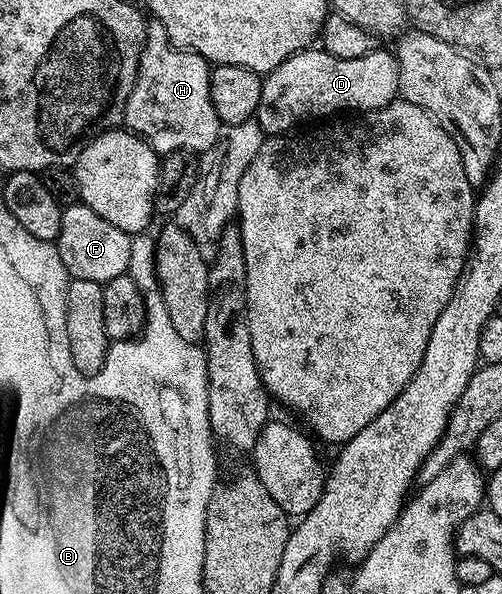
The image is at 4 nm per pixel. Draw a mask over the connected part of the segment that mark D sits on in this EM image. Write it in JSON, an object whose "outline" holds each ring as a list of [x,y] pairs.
{"outline":[[[305,49],[291,55],[282,65],[263,76],[262,101],[254,119],[265,136],[282,135],[299,128],[307,119],[320,121],[323,115],[377,111],[396,102],[400,66],[391,50],[374,49],[366,57],[334,57],[322,49]]]}

